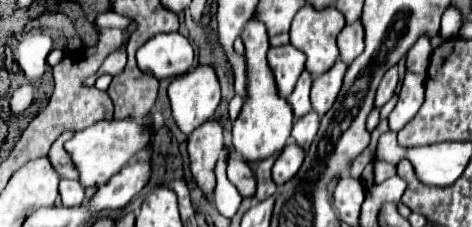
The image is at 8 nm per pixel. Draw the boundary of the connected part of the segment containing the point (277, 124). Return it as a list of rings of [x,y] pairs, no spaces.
[[[255,16],[245,24],[245,30],[241,34],[245,44],[245,56],[247,56],[247,72],[249,72],[249,98],[243,104],[243,110],[239,118],[233,122],[233,148],[235,154],[247,162],[261,162],[273,154],[279,154],[287,138],[291,136],[293,128],[293,114],[289,104],[277,96],[273,74],[267,66],[267,50],[269,50],[269,36],[265,30],[265,24],[257,20]]]

